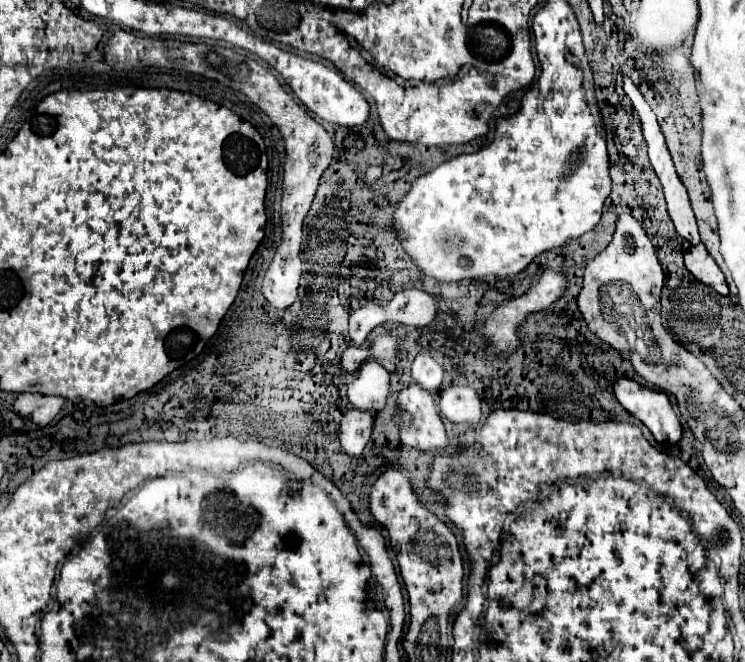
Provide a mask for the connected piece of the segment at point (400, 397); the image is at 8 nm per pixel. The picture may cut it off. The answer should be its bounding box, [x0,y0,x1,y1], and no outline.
[395,384,449,452]

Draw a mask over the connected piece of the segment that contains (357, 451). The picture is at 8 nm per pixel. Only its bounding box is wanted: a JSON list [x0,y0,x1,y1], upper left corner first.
[339,410,375,458]

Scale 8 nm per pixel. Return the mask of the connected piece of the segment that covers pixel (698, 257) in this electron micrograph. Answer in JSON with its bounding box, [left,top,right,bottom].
[685,244,729,296]

